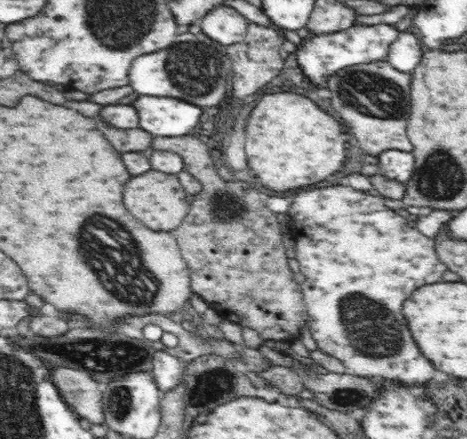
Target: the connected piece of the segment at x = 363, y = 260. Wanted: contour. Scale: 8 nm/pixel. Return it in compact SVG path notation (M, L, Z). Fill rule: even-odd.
M329 186L329 188L317 188L317 190L299 190L293 198L290 198L291 209L288 215L292 219L292 237L295 241L295 255L300 265L300 273L305 276L305 281L300 284L305 306L307 309L307 327L313 339L317 342L318 350L325 354L331 355L333 358L339 359L347 368L347 372L355 376L371 377L376 379L395 380L409 384L423 384L431 382L431 378L435 376L435 366L431 366L431 362L421 354L421 350L417 348L409 328L407 328L407 320L401 314L403 302L409 298L409 294L413 294L417 288L425 286L425 284L435 284L443 282L443 274L448 270L435 252L434 240L423 236L419 230L411 228L408 221L403 216L399 216L397 212L389 210L384 204L384 198L377 196L369 196L363 192L355 192L350 186Z

